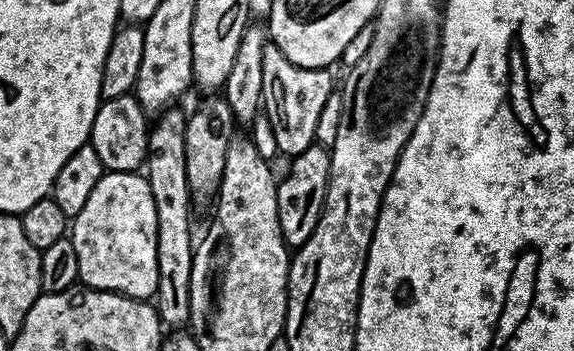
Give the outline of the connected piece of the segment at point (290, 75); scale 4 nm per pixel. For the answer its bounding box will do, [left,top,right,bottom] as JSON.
[262,44,335,156]

